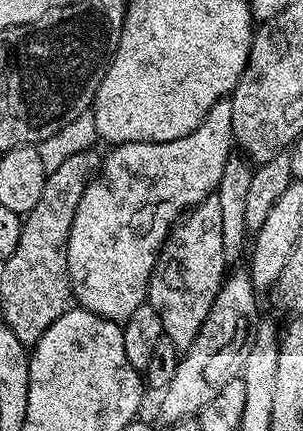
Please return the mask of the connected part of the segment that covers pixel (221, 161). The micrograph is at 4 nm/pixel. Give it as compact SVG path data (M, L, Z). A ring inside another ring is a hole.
M228 99L216 101L207 111L203 123L195 127L183 139L171 139L167 143L151 143L150 141L128 141L122 145L113 145L110 153L104 154L99 172L90 180L89 186L83 191L83 199L79 199L79 207L75 207L75 219L71 223L71 235L67 243L67 271L69 272L69 287L71 297L80 308L91 311L108 321L123 323L135 312L135 307L146 304L149 296L149 276L153 273L153 268L157 262L157 257L161 253L161 248L165 246L165 241L169 238L169 230L177 224L179 218L190 207L199 201L204 201L216 190L219 179L223 179L223 167L227 167L231 154L234 152L235 142L233 140L233 124L231 123L231 103Z

